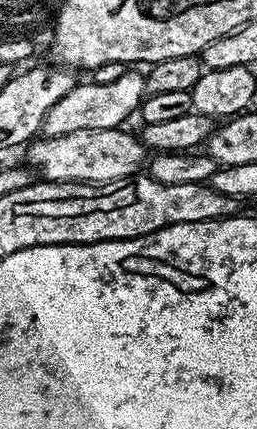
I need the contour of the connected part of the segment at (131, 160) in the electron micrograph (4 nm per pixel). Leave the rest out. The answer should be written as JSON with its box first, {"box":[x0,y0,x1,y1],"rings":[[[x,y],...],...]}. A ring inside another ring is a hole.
{"box":[25,128,148,181],"rings":[[[125,128],[93,129],[92,131],[72,131],[63,137],[46,137],[33,142],[25,150],[31,166],[42,169],[41,176],[47,181],[124,181],[135,176],[148,156],[148,150],[137,136],[125,133]]]}

